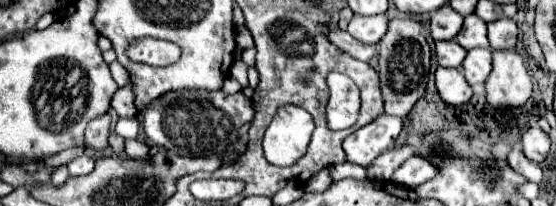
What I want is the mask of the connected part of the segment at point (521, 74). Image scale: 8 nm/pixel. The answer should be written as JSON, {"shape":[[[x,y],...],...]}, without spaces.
{"shape":[[[492,51],[492,71],[486,79],[486,93],[492,107],[520,107],[530,99],[530,75],[516,51]]]}

